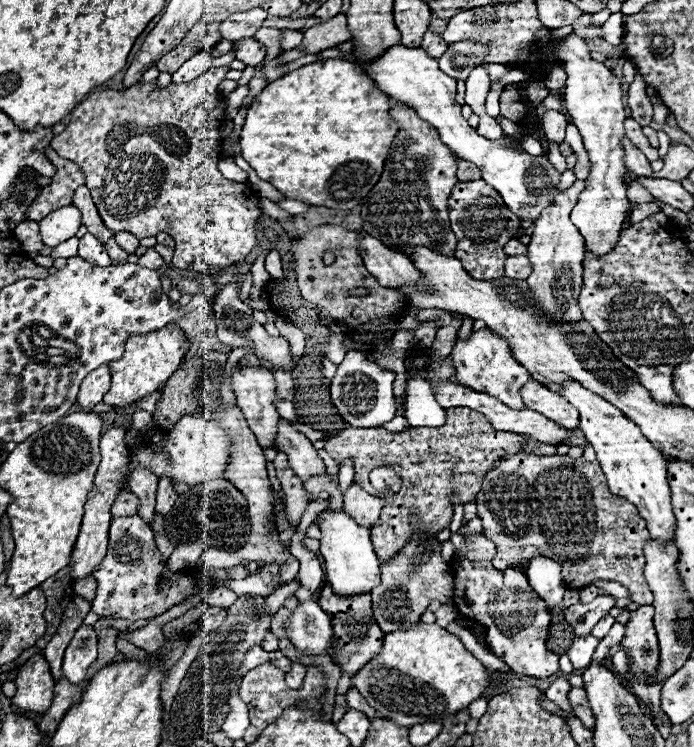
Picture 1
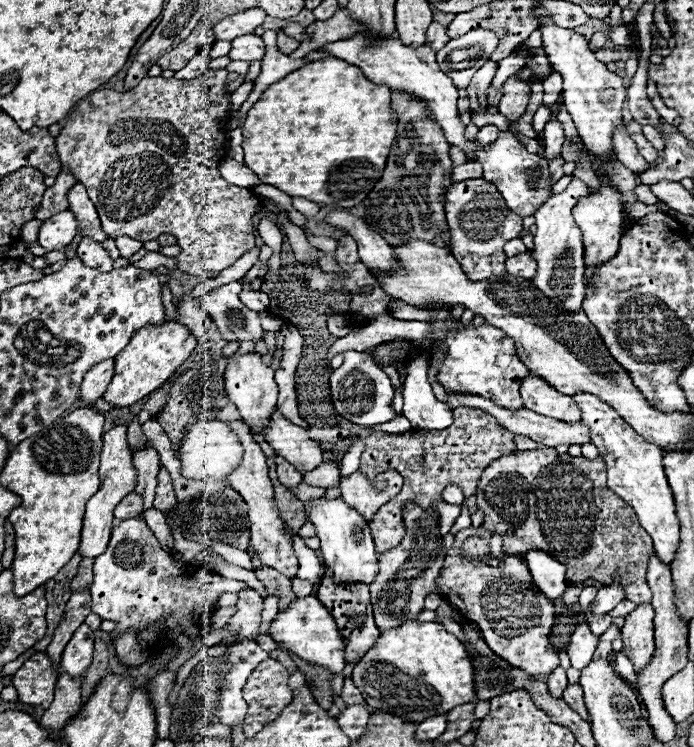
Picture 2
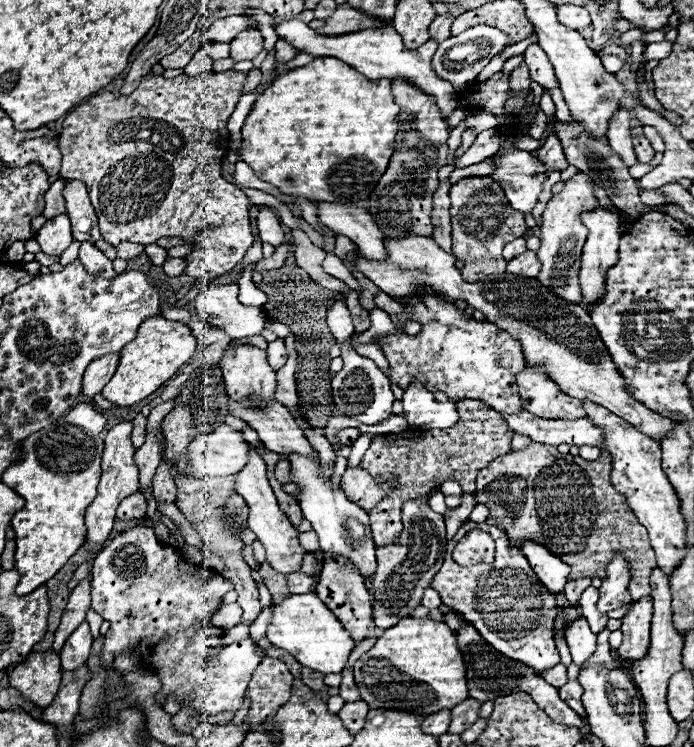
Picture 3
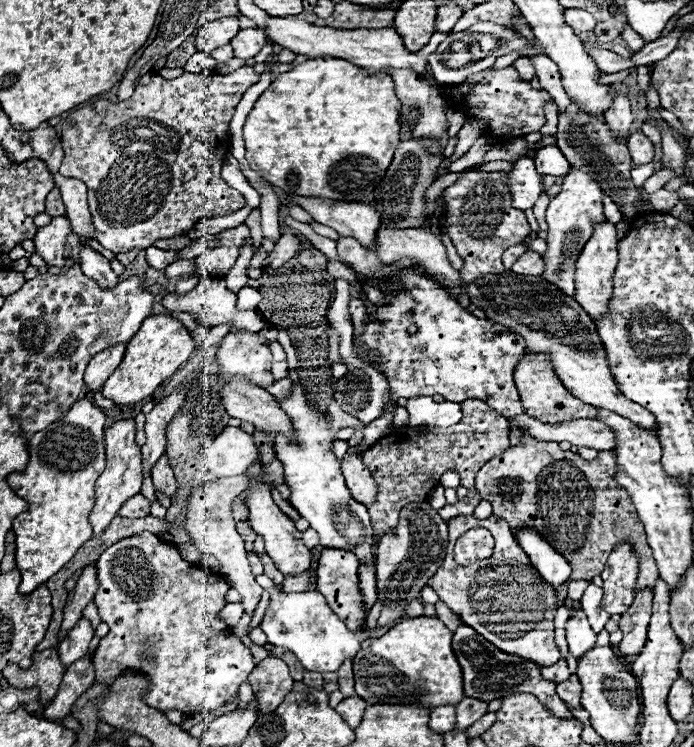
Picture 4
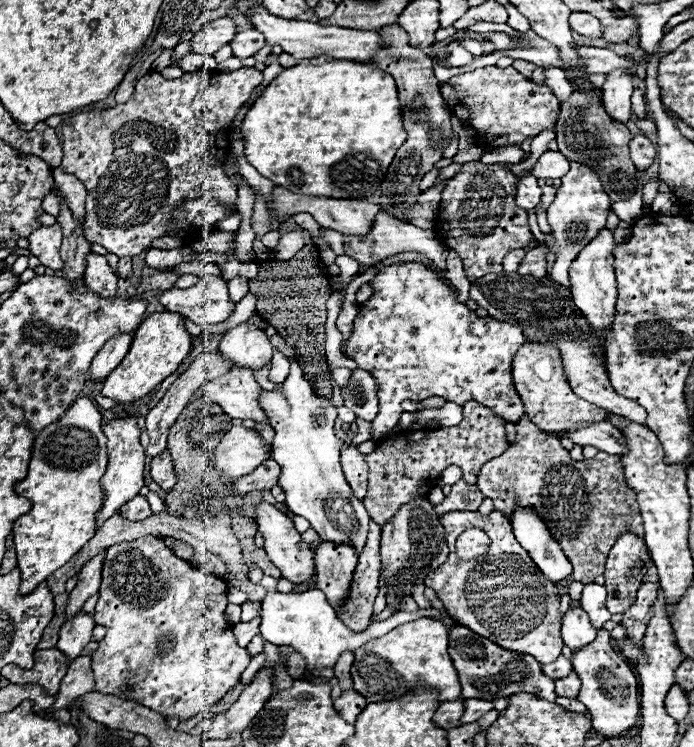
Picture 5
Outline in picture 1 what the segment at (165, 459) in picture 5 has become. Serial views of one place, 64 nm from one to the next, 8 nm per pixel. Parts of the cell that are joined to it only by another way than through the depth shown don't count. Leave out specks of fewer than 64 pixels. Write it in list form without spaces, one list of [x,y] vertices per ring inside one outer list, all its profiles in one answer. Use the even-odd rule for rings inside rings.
[[[160,478],[158,482],[158,494],[156,494],[156,512],[160,514],[168,514],[170,508],[174,506],[178,494],[172,488],[172,480],[170,478]]]

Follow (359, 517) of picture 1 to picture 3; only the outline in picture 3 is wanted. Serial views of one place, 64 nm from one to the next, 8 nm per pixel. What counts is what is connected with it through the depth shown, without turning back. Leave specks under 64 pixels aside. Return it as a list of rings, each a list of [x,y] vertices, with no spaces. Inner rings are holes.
[[[346,468],[342,474],[342,490],[344,494],[364,510],[372,510],[382,496],[386,496],[396,486],[396,480],[389,480],[387,483],[378,484],[364,468]]]

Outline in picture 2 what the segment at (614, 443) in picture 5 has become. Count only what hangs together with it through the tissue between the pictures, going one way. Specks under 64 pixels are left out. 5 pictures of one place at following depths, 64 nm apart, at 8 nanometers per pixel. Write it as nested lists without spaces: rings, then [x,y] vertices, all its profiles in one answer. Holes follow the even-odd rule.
[[[448,394],[448,402],[446,402],[448,406],[452,406],[452,408],[458,408],[458,406],[472,406],[472,408],[480,408],[480,410],[484,410],[484,412],[488,412],[488,414],[492,414],[498,422],[500,422],[500,426],[504,426],[506,430],[510,430],[510,432],[514,432],[514,434],[522,434],[522,436],[530,436],[534,442],[540,442],[540,444],[544,444],[544,446],[550,446],[550,448],[556,448],[556,446],[560,446],[560,444],[568,444],[568,446],[572,446],[572,444],[586,444],[586,442],[592,442],[590,440],[590,428],[586,426],[586,424],[582,424],[582,422],[576,422],[576,424],[568,424],[568,422],[560,422],[560,420],[554,420],[554,418],[542,418],[540,414],[534,414],[532,410],[526,410],[526,408],[522,408],[522,410],[502,410],[500,406],[496,406],[494,402],[490,402],[490,400],[486,400],[486,398],[478,398],[478,396],[474,396],[474,394]]]

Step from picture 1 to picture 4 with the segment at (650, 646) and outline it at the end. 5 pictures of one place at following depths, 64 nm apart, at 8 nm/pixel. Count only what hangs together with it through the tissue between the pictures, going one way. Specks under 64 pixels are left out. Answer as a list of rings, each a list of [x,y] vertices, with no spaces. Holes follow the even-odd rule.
[[[638,590],[632,606],[622,614],[620,620],[620,630],[624,632],[624,640],[620,642],[620,652],[626,656],[640,654],[642,646],[646,644],[646,632],[648,632],[648,622],[650,622],[650,610],[652,610],[652,596],[654,590]]]

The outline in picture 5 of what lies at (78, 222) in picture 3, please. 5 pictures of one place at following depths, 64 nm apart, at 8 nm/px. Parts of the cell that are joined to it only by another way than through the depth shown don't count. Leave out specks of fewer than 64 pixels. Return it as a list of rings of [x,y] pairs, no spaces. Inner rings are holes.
[[[54,168],[52,174],[54,174],[54,180],[60,186],[60,192],[64,194],[64,198],[66,198],[66,202],[68,202],[74,218],[78,218],[80,222],[84,222],[84,216],[86,216],[86,210],[84,210],[86,188],[84,188],[84,184],[74,174],[64,172],[62,168]]]

